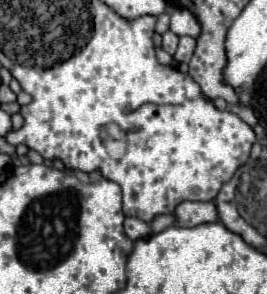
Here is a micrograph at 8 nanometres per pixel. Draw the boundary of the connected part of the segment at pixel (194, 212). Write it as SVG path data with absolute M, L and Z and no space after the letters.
M184 201L176 209L176 217L178 217L178 225L182 225L182 227L218 223L218 209L216 209L214 201L208 201L208 203Z

